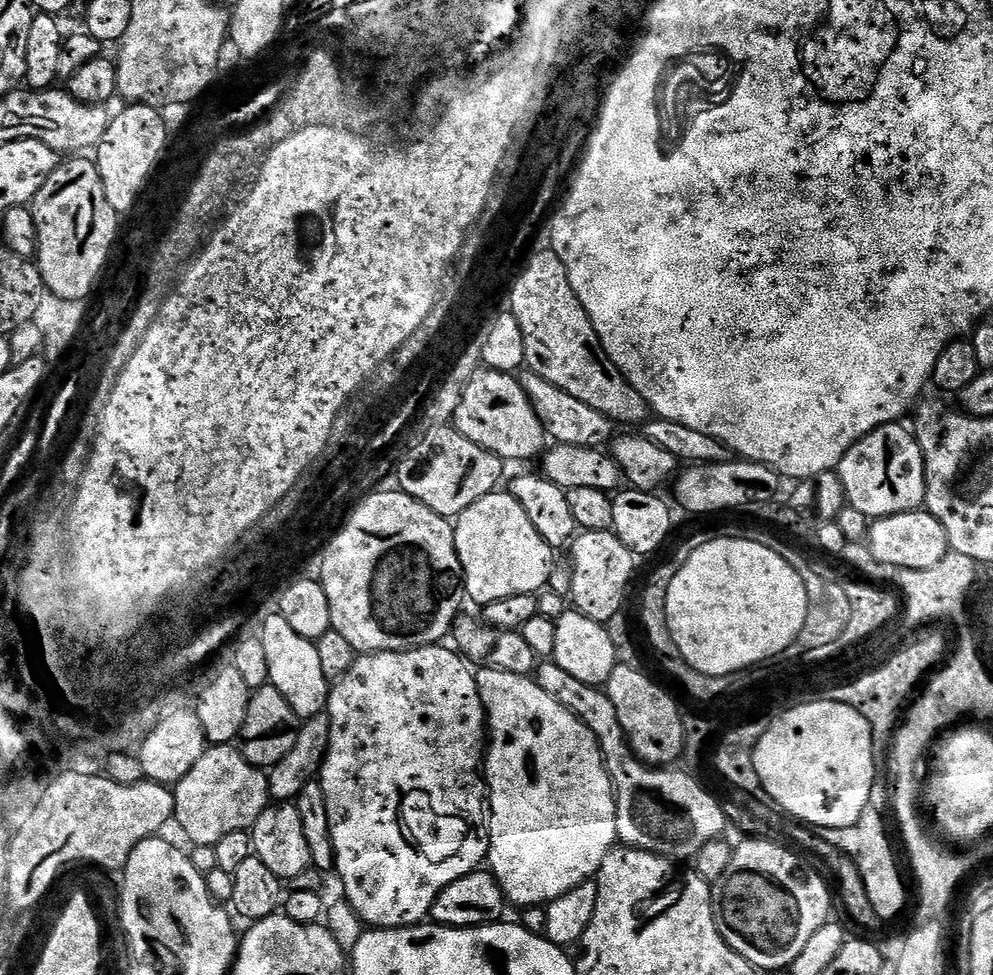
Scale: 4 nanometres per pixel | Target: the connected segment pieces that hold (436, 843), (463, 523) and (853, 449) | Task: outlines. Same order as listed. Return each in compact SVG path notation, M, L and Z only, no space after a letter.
M433 646L431 648L411 648L405 652L369 652L367 654L357 655L354 666L340 680L331 685L328 693L328 707L326 715L328 717L328 726L330 734L328 735L328 749L324 755L324 765L320 767L318 779L322 786L322 794L326 796L326 814L330 820L330 834L334 842L334 854L336 855L335 875L340 875L340 884L344 887L342 892L343 899L347 900L360 919L364 921L368 928L409 928L412 924L422 924L429 919L434 902L446 886L458 882L466 874L477 871L487 861L488 858L488 833L486 831L486 784L482 779L482 757L486 752L486 717L484 715L484 703L480 697L480 691L476 685L476 672L466 663L459 651L451 647Z
M497 490L486 494L461 516L455 517L456 549L464 571L464 590L477 606L493 604L518 594L531 596L548 587L554 550L534 530L526 510L514 502L511 491Z
M903 423L884 424L878 430L866 434L856 441L840 459L838 475L842 482L846 504L868 517L869 521L881 520L894 514L906 514L924 508L926 498L926 474L920 443L911 431L904 429Z

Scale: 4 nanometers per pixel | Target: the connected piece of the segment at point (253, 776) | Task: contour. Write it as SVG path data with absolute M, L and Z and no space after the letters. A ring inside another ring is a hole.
M217 744L205 747L202 758L194 762L194 770L186 774L186 778L179 780L174 786L176 797L175 823L180 823L180 828L193 841L196 846L214 846L226 834L234 834L234 830L243 832L251 829L252 823L262 814L270 803L268 791L268 776L261 769L256 768L246 758L242 758L239 747L232 744Z

